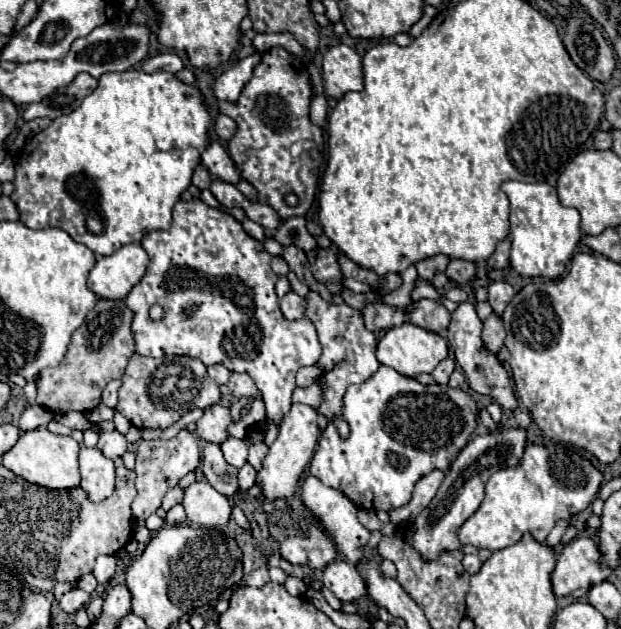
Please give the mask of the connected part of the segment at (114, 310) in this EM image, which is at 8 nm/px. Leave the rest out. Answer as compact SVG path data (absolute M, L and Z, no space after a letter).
M99 299L85 323L73 333L65 359L53 367L43 369L37 377L37 403L53 413L91 411L99 405L101 391L113 379L119 379L127 367L129 357L135 353L131 335L131 311L125 301Z

